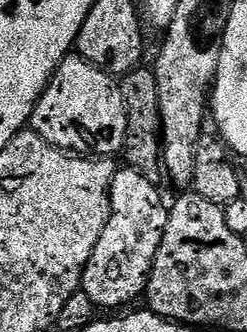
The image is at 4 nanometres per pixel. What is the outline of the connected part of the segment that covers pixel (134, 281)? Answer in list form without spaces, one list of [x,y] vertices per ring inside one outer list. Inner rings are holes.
[[[127,168],[117,169],[116,175],[114,176],[114,180],[112,181],[112,187],[110,188],[110,192],[108,193],[108,208],[109,208],[109,216],[108,223],[106,224],[106,228],[102,228],[102,236],[98,240],[98,244],[94,248],[94,252],[90,256],[90,260],[86,264],[86,268],[84,269],[84,281],[82,283],[82,290],[90,296],[90,300],[93,301],[93,304],[96,308],[102,308],[105,306],[106,309],[112,310],[115,306],[124,306],[127,302],[132,302],[136,297],[143,295],[145,291],[148,289],[148,277],[150,276],[150,272],[152,271],[152,265],[154,264],[155,254],[159,250],[159,245],[162,244],[163,240],[163,232],[166,228],[168,211],[169,207],[164,204],[163,200],[160,199],[160,194],[156,191],[158,188],[156,182],[151,182],[150,180],[146,180],[146,176],[142,176],[137,172],[137,170],[130,170]]]

